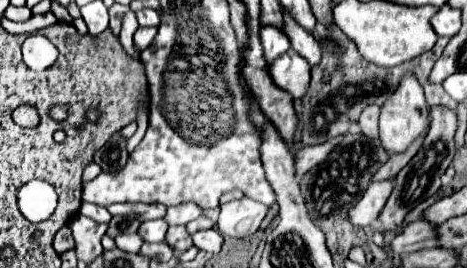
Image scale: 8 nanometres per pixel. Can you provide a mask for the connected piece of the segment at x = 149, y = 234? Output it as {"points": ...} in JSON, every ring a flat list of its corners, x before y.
{"points":[[153,219,153,221,145,221,141,227,139,227,139,235,147,241,147,243,159,243,165,239,165,233,167,233,167,223,165,219]]}

